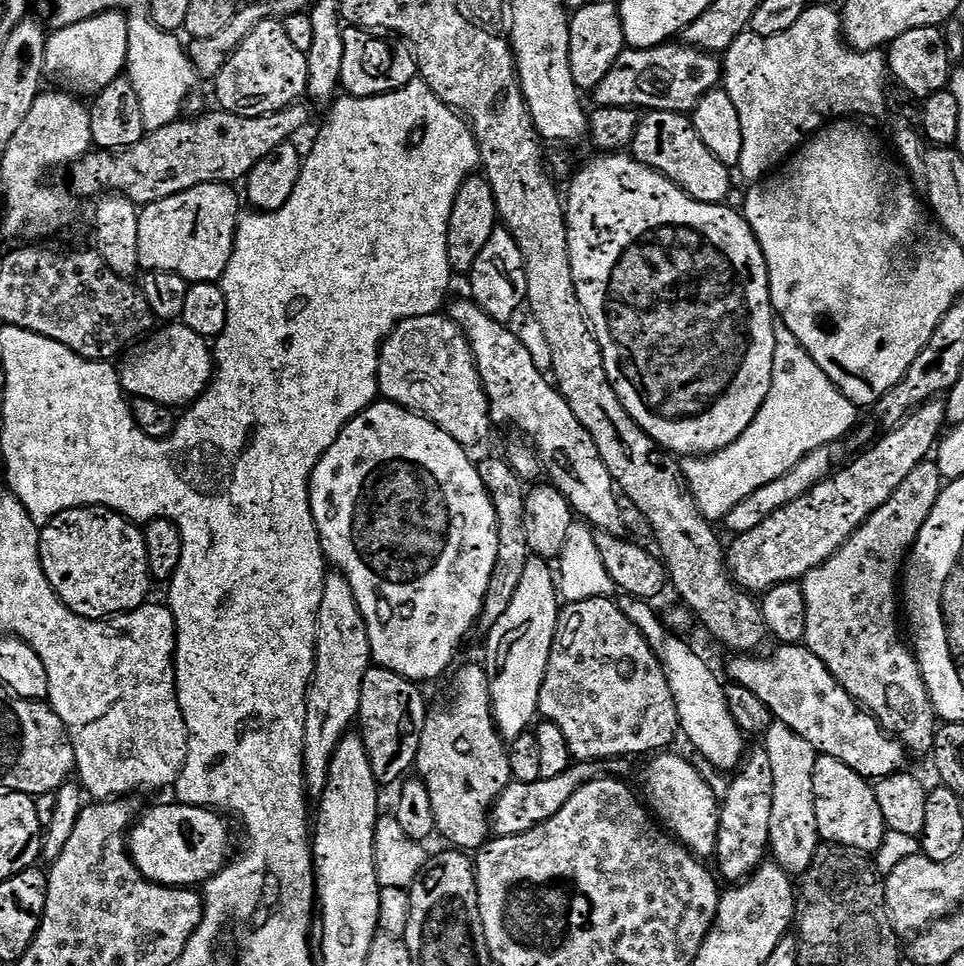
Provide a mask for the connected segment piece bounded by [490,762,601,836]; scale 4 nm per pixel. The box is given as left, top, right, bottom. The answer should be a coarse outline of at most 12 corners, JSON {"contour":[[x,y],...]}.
{"contour":[[576,762],[558,778],[513,782],[492,807],[496,836],[546,823],[601,775]]}

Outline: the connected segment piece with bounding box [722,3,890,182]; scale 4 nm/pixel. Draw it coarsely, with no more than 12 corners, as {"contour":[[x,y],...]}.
{"contour":[[813,3],[722,56],[738,172],[775,173],[833,118],[884,108],[885,53]]}

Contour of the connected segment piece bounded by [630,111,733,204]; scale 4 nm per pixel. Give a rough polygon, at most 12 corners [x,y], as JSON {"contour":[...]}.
{"contour":[[649,111],[630,152],[698,202],[729,199],[733,173],[683,112]]}

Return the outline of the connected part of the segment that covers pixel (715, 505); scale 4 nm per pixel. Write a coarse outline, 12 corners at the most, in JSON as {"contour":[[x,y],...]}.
{"contour":[[774,326],[772,385],[754,422],[688,458],[709,522],[856,424],[847,400]]}

